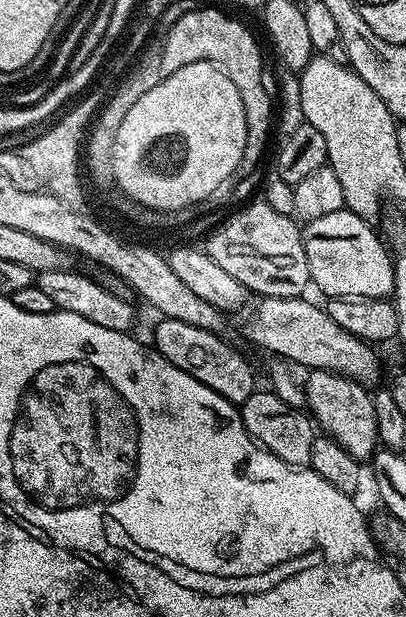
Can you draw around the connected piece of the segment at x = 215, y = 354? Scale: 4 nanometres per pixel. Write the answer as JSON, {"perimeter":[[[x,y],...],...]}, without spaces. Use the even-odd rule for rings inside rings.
{"perimeter":[[[161,318],[159,322],[151,342],[154,344],[154,350],[166,357],[170,365],[178,365],[178,369],[190,373],[194,381],[202,381],[202,385],[214,389],[214,393],[237,405],[244,403],[246,397],[250,397],[250,393],[257,390],[258,383],[251,365],[244,360],[242,352],[235,351],[227,343],[227,338],[210,333],[206,329],[198,329],[198,325],[186,325],[186,321]]]}

